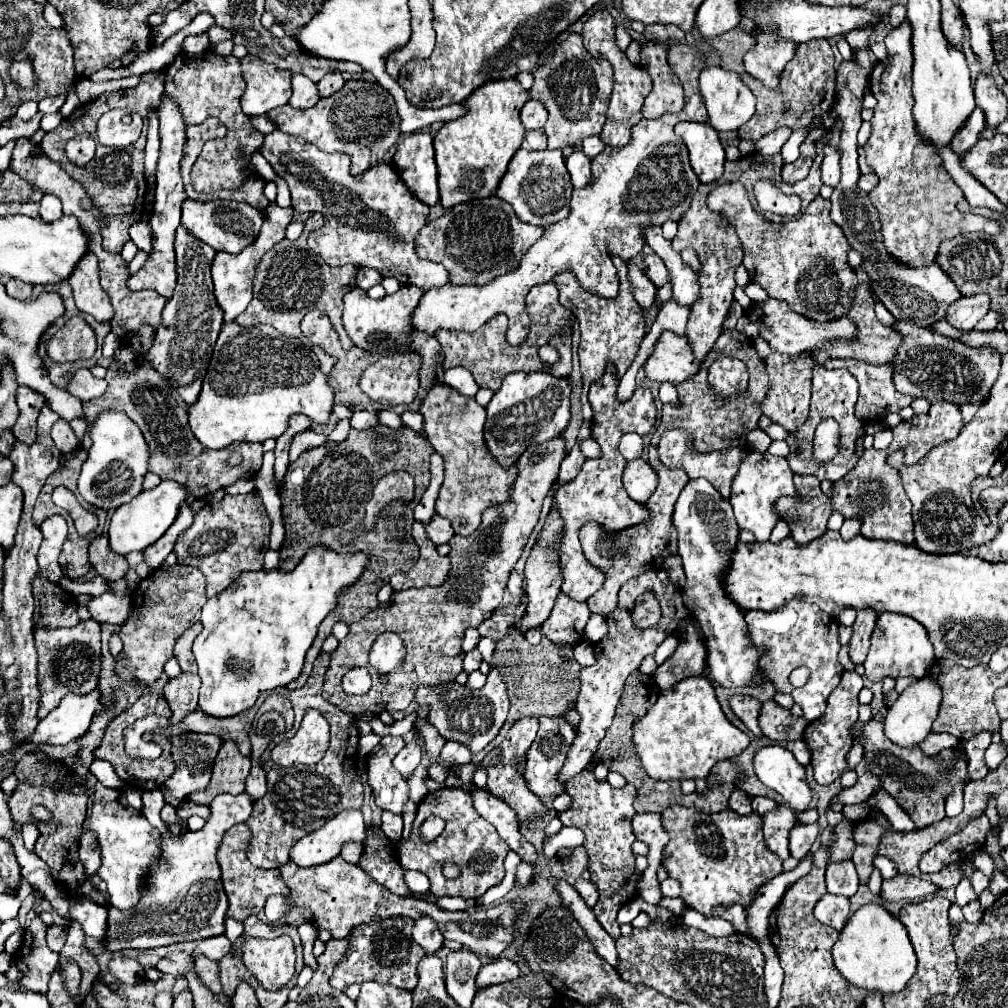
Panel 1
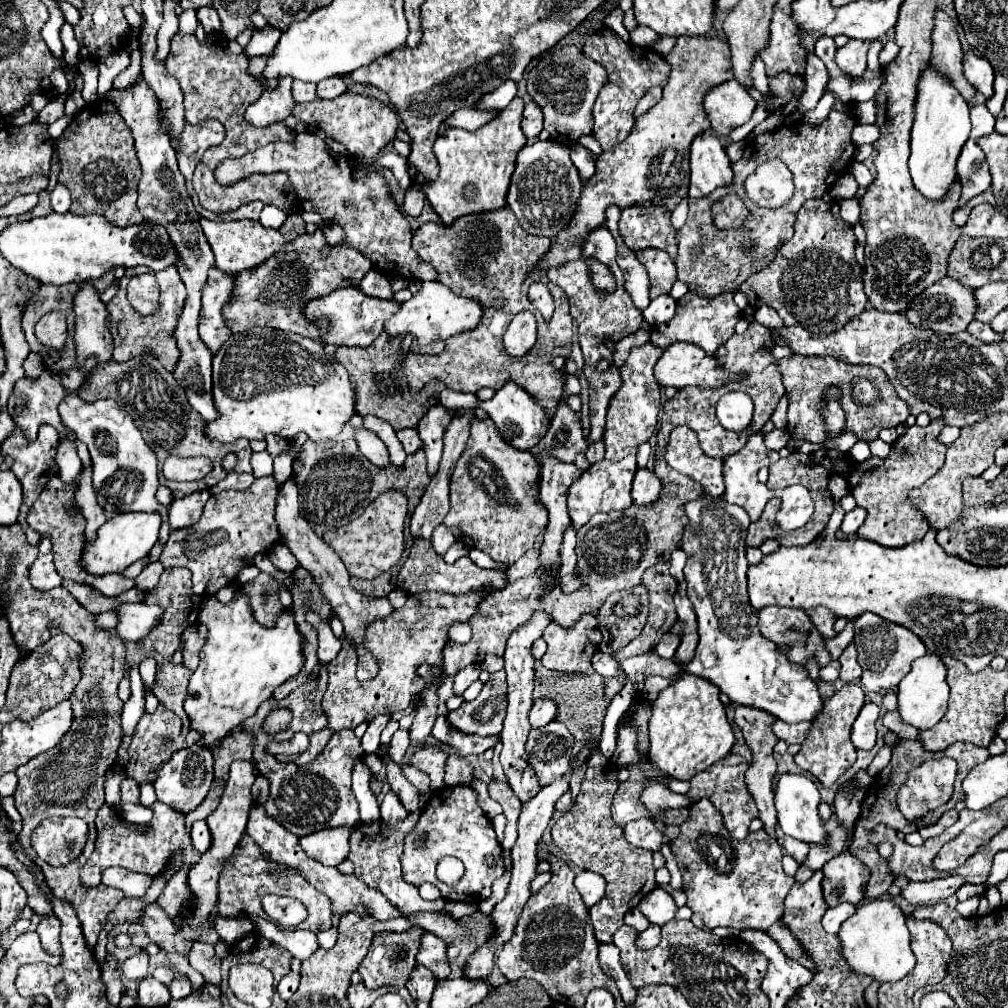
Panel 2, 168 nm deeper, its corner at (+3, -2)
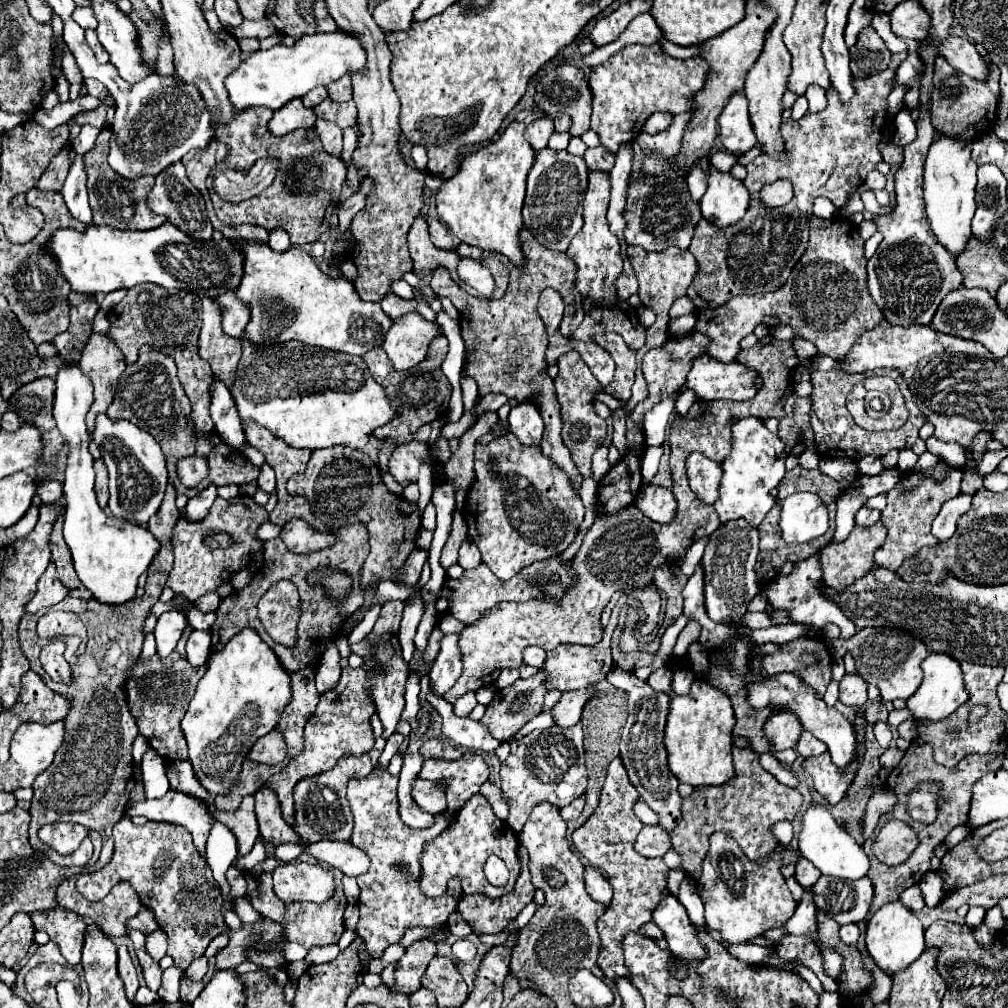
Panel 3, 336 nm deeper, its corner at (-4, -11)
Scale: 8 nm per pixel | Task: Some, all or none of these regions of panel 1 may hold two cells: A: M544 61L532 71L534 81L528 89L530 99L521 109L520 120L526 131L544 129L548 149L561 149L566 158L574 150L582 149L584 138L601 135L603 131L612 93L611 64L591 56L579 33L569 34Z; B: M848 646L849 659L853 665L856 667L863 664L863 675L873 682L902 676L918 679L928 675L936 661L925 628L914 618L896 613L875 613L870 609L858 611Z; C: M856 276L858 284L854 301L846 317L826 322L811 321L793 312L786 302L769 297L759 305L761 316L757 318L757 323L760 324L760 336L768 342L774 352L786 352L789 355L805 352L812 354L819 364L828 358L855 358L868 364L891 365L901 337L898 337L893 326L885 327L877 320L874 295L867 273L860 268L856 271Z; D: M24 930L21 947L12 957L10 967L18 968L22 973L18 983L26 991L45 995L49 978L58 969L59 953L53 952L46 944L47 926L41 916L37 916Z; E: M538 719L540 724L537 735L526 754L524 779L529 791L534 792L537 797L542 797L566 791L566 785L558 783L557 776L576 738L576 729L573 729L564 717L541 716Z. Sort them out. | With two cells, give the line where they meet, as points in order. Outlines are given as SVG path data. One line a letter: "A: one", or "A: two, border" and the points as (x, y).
A: two, border (530, 99), (536, 99), (547, 113), (544, 128)
B: two, border (878, 613), (873, 624), (869, 647), (863, 663)
C: two, border (846, 317), (848, 316), (856, 326), (855, 337), (852, 339), (833, 339), (811, 353)
D: one
E: one

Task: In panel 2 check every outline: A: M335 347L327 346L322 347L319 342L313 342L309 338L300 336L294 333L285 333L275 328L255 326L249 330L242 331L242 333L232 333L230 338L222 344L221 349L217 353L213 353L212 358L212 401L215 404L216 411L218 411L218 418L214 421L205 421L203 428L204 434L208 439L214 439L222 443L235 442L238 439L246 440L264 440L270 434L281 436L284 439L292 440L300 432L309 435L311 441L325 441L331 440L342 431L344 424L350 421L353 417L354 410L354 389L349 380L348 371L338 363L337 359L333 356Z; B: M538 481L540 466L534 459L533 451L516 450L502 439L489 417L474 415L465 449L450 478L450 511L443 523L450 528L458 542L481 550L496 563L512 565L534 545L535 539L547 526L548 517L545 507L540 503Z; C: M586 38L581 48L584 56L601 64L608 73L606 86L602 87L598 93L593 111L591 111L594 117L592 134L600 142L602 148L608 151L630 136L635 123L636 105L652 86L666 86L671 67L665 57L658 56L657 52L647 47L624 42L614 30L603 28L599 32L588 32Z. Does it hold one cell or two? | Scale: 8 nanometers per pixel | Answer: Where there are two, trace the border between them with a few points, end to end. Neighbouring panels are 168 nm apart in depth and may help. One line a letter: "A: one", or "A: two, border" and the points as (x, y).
A: one
B: one
C: one

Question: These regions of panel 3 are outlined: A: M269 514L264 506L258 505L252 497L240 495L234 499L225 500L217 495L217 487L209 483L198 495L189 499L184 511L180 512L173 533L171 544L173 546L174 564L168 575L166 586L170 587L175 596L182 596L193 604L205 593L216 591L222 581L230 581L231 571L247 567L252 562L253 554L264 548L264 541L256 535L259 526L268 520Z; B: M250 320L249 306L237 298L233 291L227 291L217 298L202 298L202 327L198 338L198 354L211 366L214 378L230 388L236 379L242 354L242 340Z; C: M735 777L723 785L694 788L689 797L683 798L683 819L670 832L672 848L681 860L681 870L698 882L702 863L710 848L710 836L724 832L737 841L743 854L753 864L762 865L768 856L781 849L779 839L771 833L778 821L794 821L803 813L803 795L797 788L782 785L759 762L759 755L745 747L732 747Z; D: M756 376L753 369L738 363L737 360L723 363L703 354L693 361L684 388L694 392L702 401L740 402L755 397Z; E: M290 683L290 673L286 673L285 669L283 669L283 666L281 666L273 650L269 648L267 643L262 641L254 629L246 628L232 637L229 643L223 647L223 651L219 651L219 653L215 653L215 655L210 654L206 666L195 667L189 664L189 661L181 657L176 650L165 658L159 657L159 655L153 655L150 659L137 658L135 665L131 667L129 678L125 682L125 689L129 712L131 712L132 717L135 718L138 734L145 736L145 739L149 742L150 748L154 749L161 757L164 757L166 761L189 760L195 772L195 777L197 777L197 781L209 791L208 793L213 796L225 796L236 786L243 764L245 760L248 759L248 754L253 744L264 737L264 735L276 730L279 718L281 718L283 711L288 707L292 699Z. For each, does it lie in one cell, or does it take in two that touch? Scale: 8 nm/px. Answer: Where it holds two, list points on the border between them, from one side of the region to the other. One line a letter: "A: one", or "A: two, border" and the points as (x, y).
A: two, border (217, 496), (210, 506), (208, 513), (203, 518), (192, 521), (184, 514), (184, 511)
B: two, border (214, 298), (213, 300), (220, 310), (222, 330), (232, 337), (242, 339)
C: one
D: one
E: two, border (206, 666), (179, 723), (187, 746), (188, 759)

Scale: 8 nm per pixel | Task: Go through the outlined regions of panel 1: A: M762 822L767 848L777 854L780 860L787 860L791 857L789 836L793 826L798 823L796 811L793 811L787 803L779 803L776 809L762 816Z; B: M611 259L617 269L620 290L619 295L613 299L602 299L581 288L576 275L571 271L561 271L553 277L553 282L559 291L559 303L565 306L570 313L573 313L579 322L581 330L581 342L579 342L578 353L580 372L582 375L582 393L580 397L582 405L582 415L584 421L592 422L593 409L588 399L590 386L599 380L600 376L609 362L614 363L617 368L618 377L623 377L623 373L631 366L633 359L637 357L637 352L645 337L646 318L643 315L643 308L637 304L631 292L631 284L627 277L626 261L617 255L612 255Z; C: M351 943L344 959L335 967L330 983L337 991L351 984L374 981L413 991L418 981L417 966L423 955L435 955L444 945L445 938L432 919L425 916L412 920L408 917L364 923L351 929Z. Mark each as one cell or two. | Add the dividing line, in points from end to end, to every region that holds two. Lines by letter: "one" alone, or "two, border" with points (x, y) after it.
A: one
B: one
C: two, border (414, 921), (411, 928), (411, 937), (425, 954)

